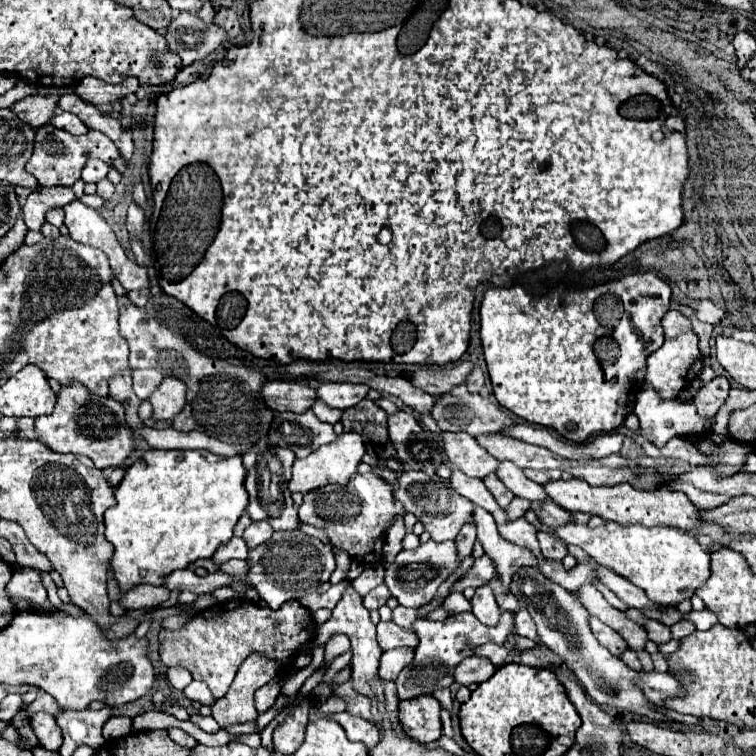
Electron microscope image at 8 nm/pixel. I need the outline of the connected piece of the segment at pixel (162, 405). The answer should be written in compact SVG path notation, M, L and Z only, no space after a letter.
M165 377L149 397L153 405L153 419L171 419L181 413L185 405L185 385L175 377Z

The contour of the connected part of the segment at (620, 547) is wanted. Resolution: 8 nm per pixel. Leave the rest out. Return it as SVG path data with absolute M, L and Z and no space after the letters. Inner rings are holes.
M607 521L601 527L589 529L587 541L581 537L581 549L593 553L591 557L609 567L613 573L625 577L633 585L645 589L647 597L655 603L675 607L683 599L691 599L693 593L709 579L709 553L697 543L693 535L671 527L643 527L643 525L619 525ZM611 531L613 531L613 555L611 555Z

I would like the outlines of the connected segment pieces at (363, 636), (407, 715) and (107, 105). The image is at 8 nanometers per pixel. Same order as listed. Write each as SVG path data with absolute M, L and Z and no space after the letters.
M351 585L343 591L343 595L341 595L337 607L333 609L331 619L329 619L327 623L323 623L323 625L317 627L317 635L315 635L315 641L313 641L313 643L315 643L315 645L325 645L325 641L329 641L329 637L331 637L333 633L343 633L343 635L349 637L351 649L353 649L353 659L351 659L353 689L373 701L373 699L375 699L375 691L371 689L371 681L377 677L379 659L381 659L381 653L383 653L383 651L381 651L381 647L377 645L377 639L375 639L375 625L373 625L371 619L369 619L369 611L363 607L363 597L361 597Z
M421 695L399 703L399 723L405 735L419 743L431 743L441 737L441 703L431 695Z
M85 77L77 87L77 95L95 105L99 111L103 113L113 113L115 109L119 109L119 101L129 95L129 93L135 93L139 87L139 81L135 77L131 79L125 79L121 85L109 85L109 83L103 83L101 79L95 79L95 77Z

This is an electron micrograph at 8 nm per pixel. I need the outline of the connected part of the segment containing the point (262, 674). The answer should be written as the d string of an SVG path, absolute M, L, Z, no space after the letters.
M249 655L243 661L239 673L235 675L229 693L223 699L217 699L217 703L211 707L215 721L223 729L229 725L255 721L259 713L255 709L253 695L259 687L269 683L275 677L275 673L275 663L263 659L263 655Z

